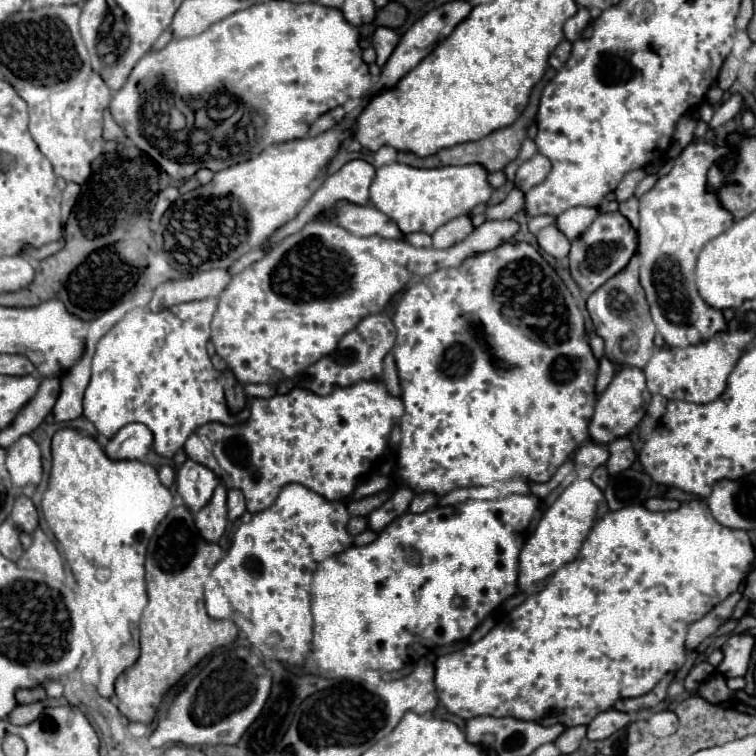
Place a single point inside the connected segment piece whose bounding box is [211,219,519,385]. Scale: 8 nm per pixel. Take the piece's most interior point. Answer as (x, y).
(292, 307)

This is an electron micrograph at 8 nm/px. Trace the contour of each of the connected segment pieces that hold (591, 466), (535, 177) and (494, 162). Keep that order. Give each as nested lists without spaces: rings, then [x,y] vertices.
[[[595,441],[583,443],[583,445],[575,451],[575,457],[573,457],[577,479],[589,479],[591,473],[593,473],[597,467],[607,465],[607,459],[609,459],[609,451],[607,451],[605,445],[599,445],[599,443],[595,443]]]
[[[533,155],[529,161],[525,161],[519,169],[517,169],[517,175],[515,175],[515,185],[527,193],[531,187],[539,185],[541,181],[545,181],[545,177],[549,175],[551,171],[551,161],[547,161],[547,157],[543,155]]]
[[[527,109],[519,119],[517,123],[509,125],[509,127],[503,127],[491,135],[487,135],[485,139],[481,141],[475,141],[475,143],[463,143],[463,145],[455,145],[451,149],[441,149],[437,155],[431,155],[431,157],[425,157],[425,159],[419,159],[411,153],[399,153],[397,155],[397,161],[399,163],[405,163],[405,165],[411,165],[411,167],[425,167],[425,169],[431,169],[431,167],[441,167],[441,165],[471,165],[471,163],[477,163],[481,165],[487,173],[495,173],[495,171],[501,171],[507,163],[511,163],[517,153],[519,153],[519,147],[527,135],[527,127],[531,125],[533,121],[533,109]]]

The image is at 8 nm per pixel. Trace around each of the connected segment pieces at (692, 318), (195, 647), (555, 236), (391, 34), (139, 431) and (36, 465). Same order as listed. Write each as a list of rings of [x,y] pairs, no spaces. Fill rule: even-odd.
[[[693,141],[673,161],[673,167],[663,175],[657,185],[647,191],[639,201],[639,261],[641,261],[641,285],[647,293],[653,323],[659,335],[669,347],[687,347],[687,331],[695,327],[703,341],[715,333],[727,331],[727,321],[721,311],[711,309],[697,293],[695,287],[695,261],[707,241],[723,233],[733,217],[727,213],[715,195],[707,193],[707,169],[713,161],[729,157],[723,169],[733,165],[733,153],[727,147]]]
[[[185,505],[171,509],[153,533],[147,547],[147,595],[149,603],[141,617],[141,657],[115,683],[119,711],[131,723],[151,723],[163,695],[181,681],[205,655],[237,639],[233,621],[215,621],[203,609],[203,585],[211,569],[221,561],[219,545],[203,541]]]
[[[555,225],[541,229],[541,231],[537,233],[537,243],[539,243],[539,247],[541,247],[545,253],[553,255],[555,259],[567,257],[567,255],[569,255],[569,247],[571,247],[569,241],[567,241],[567,237],[565,237]]]
[[[377,27],[373,35],[373,49],[377,51],[377,65],[383,67],[399,43],[399,35],[389,27]]]
[[[129,423],[115,437],[109,439],[105,453],[113,461],[123,461],[123,459],[143,459],[147,451],[151,449],[153,435],[145,425],[139,423]]]
[[[29,435],[19,437],[7,451],[7,471],[17,487],[23,487],[27,483],[37,485],[41,481],[41,453]]]

